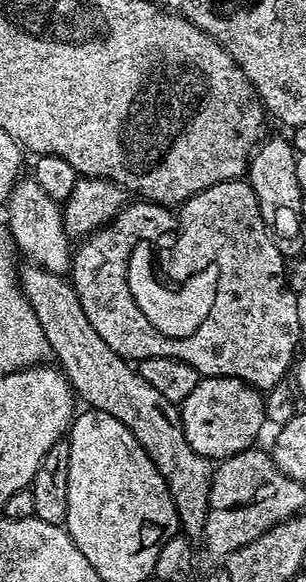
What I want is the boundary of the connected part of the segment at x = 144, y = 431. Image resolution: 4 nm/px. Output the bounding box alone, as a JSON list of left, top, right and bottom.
[18,262,213,538]

